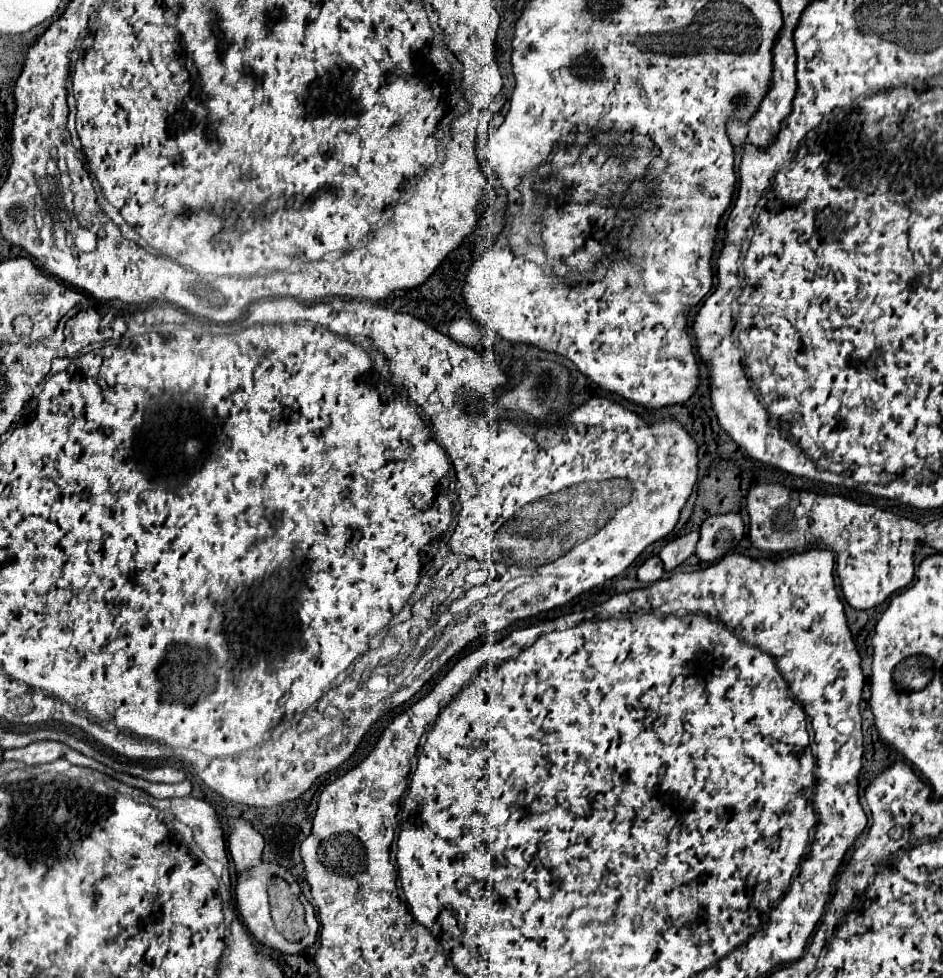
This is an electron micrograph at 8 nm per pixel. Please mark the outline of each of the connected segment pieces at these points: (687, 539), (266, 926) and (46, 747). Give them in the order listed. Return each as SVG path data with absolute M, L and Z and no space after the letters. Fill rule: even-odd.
M692 531L688 535L682 535L674 541L670 541L662 551L660 551L660 559L664 563L664 569L670 571L674 567L678 567L680 563L684 563L696 549L696 543L700 539L698 531Z
M262 859L260 865L254 865L254 867L250 867L248 871L242 871L242 873L236 877L236 905L238 905L238 911L240 911L240 917L242 917L244 925L246 925L246 927L250 929L250 933L252 933L260 943L264 943L266 947L274 947L274 949L280 949L280 951L284 951L284 953L298 953L298 951L306 949L308 945L312 945L312 943L316 941L318 919L316 919L316 915L314 915L314 907L306 901L306 897L302 895L298 883L294 881L294 877L292 877L284 867L280 867L280 865L272 863L272 861ZM270 875L280 875L280 877L284 877L284 879L290 883L292 891L294 891L294 893L298 895L298 899L302 901L304 909L306 909L308 933L304 935L306 939L302 939L302 941L298 941L298 943L290 943L288 939L284 939L284 937L276 931L276 927L274 927L274 923L272 923L272 919L270 919L270 905L268 905L268 895L266 895L266 889L268 889L268 883L270 883Z
M34 741L20 749L8 749L8 751L4 751L4 759L6 761L10 761L10 759L22 761L26 765L40 765L40 763L50 763L56 759L66 759L72 765L84 765L84 767L102 771L106 775L112 775L110 767L74 751L74 749L68 749L64 743L58 743L58 741Z

